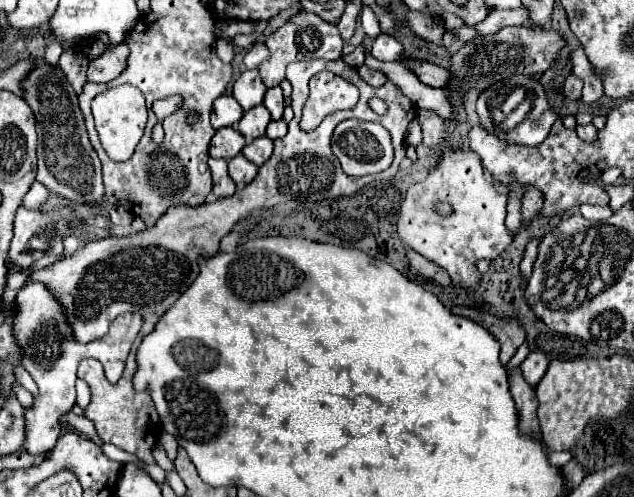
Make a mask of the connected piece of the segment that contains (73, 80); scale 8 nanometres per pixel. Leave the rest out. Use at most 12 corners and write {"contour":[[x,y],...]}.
{"contour":[[81,52],[60,55],[58,65],[74,91],[87,81],[88,59]]}

